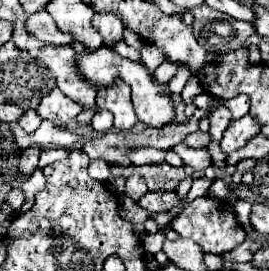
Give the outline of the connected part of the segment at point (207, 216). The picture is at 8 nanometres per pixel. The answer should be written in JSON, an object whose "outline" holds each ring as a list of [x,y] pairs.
{"outline":[[[198,197],[190,205],[186,205],[172,219],[172,229],[178,231],[180,237],[188,237],[196,241],[204,249],[204,253],[214,253],[214,255],[230,251],[234,249],[234,245],[240,245],[246,239],[246,231],[242,229],[242,225],[238,225],[232,205],[228,201],[212,199],[212,197]]]}

